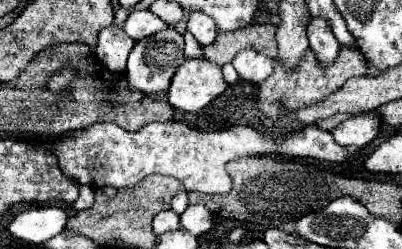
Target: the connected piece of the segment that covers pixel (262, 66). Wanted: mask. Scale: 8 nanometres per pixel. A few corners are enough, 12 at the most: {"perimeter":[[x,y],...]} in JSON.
{"perimeter":[[255,51],[236,54],[233,67],[249,83],[273,73],[273,61]]}

